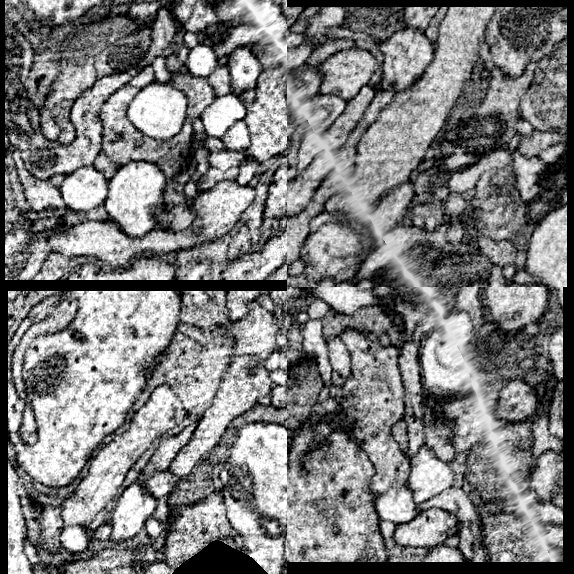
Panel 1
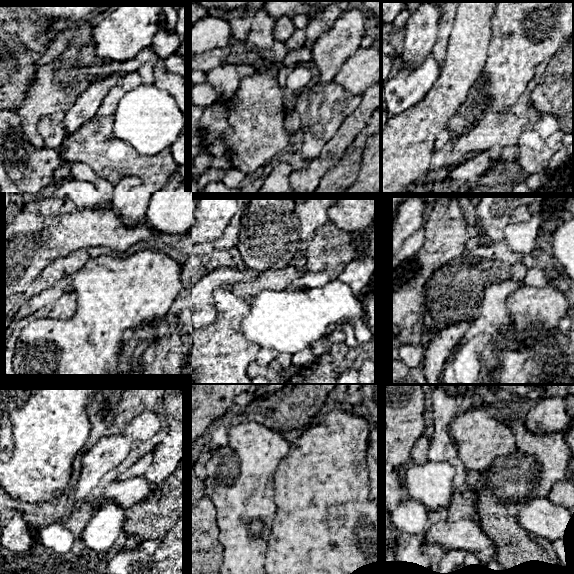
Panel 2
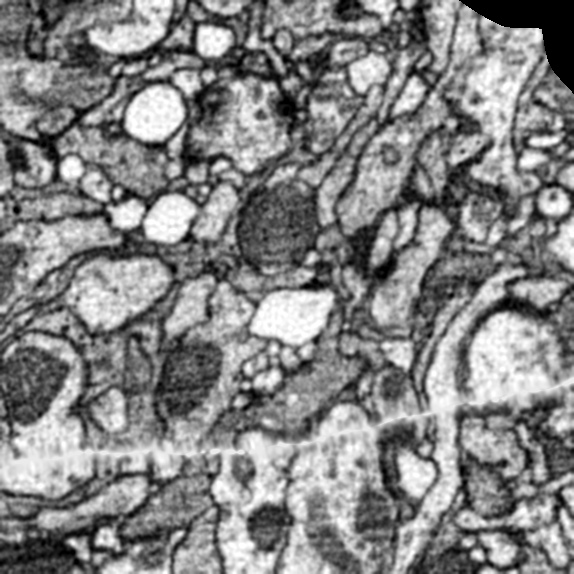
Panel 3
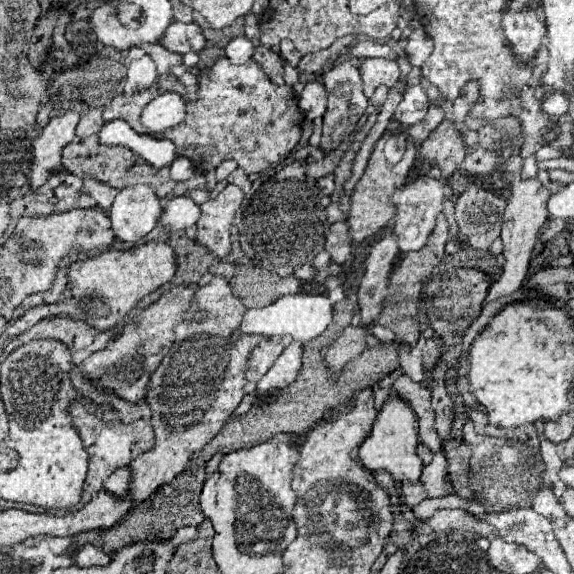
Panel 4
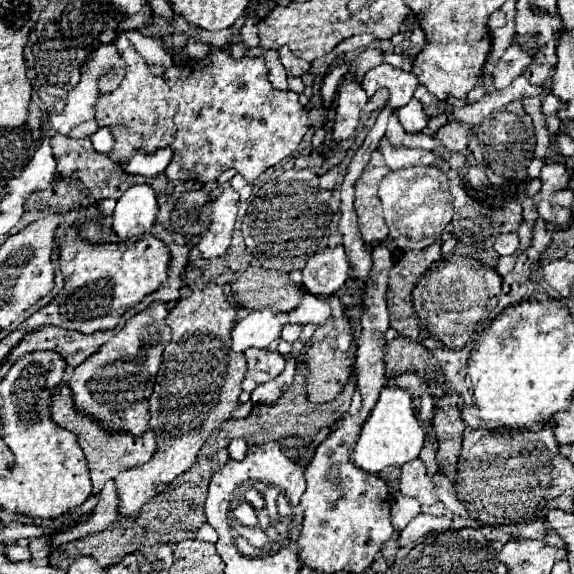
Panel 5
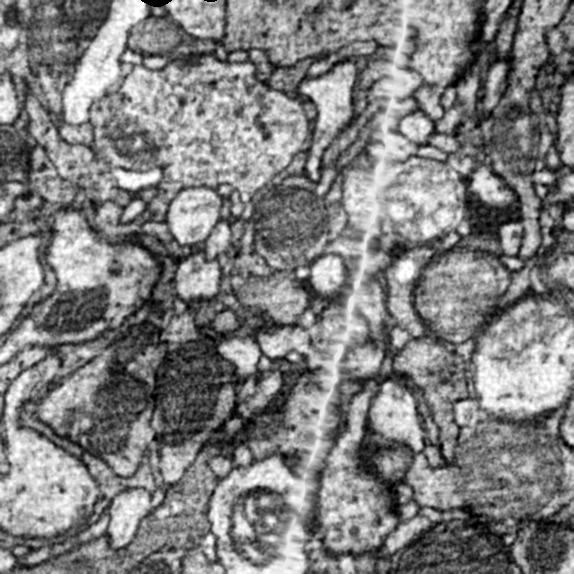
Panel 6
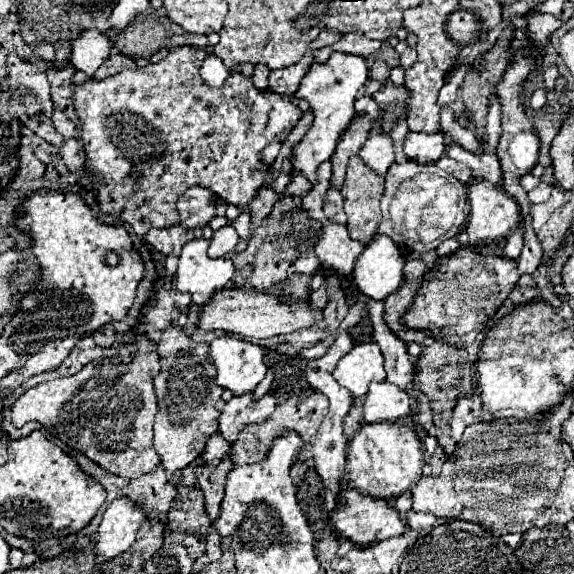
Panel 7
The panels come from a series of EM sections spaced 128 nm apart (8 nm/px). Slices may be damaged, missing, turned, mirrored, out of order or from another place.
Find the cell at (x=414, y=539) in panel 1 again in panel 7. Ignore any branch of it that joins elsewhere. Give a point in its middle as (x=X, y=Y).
(x=555, y=573)

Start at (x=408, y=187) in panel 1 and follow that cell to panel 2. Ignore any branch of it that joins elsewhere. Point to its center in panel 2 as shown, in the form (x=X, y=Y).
(x=410, y=219)

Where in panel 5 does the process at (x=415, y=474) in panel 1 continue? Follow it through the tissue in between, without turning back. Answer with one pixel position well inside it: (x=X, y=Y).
(x=392, y=438)

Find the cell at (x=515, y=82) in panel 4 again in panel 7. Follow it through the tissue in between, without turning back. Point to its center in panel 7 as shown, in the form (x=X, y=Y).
(x=437, y=55)

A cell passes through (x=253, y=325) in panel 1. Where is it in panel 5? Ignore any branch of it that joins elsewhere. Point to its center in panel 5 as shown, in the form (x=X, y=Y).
(x=200, y=382)

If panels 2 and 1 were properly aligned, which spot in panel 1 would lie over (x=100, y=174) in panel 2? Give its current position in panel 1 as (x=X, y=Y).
(x=114, y=163)

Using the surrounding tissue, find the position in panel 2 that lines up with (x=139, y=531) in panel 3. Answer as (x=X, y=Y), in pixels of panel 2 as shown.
(x=124, y=538)

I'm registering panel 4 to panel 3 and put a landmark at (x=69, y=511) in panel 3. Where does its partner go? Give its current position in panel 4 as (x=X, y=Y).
(x=64, y=512)

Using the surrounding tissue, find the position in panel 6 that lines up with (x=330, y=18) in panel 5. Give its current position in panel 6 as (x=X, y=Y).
(x=329, y=22)

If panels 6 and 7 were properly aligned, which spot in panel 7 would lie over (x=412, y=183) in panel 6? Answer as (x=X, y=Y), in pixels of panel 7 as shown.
(x=411, y=187)

